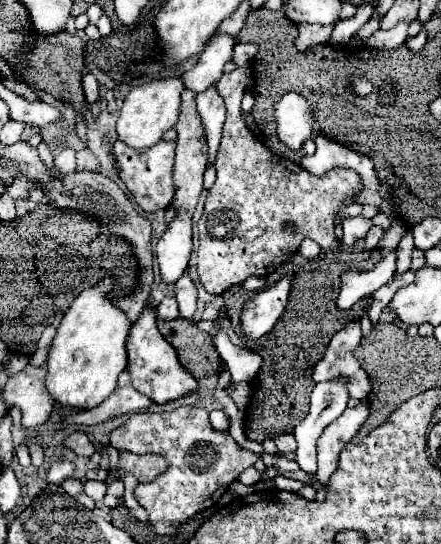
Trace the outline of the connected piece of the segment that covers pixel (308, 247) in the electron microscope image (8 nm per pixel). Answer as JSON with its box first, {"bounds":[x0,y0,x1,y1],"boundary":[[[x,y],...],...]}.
{"bounds":[299,238,321,260],"boundary":[[[305,238],[305,240],[303,240],[303,244],[299,246],[299,254],[301,254],[303,258],[307,258],[307,260],[315,260],[315,258],[319,258],[321,248],[319,248],[319,244],[317,244],[317,242],[313,242],[313,240]]]}

